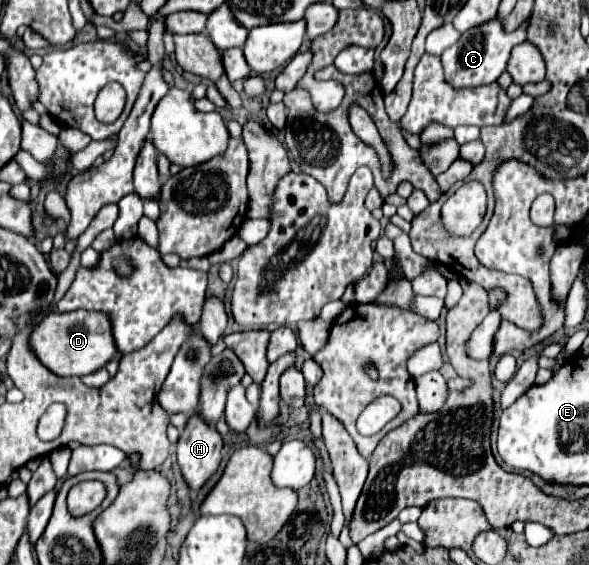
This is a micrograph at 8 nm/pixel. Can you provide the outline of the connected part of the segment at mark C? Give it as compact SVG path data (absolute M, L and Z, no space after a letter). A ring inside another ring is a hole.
M495 19L495 21L489 21L487 25L465 31L461 35L461 39L451 49L447 49L441 57L445 81L455 89L467 89L467 87L495 83L499 79L499 75L507 69L511 49L525 41L525 27L527 27L527 23L519 31L505 33L501 29L501 23Z

